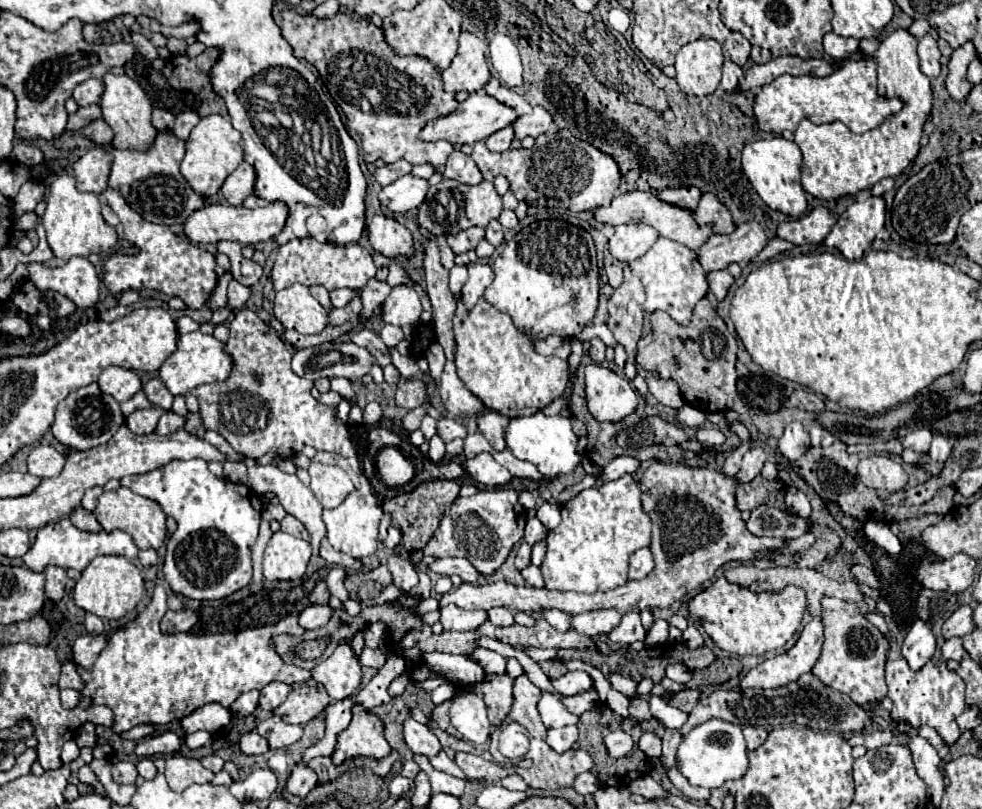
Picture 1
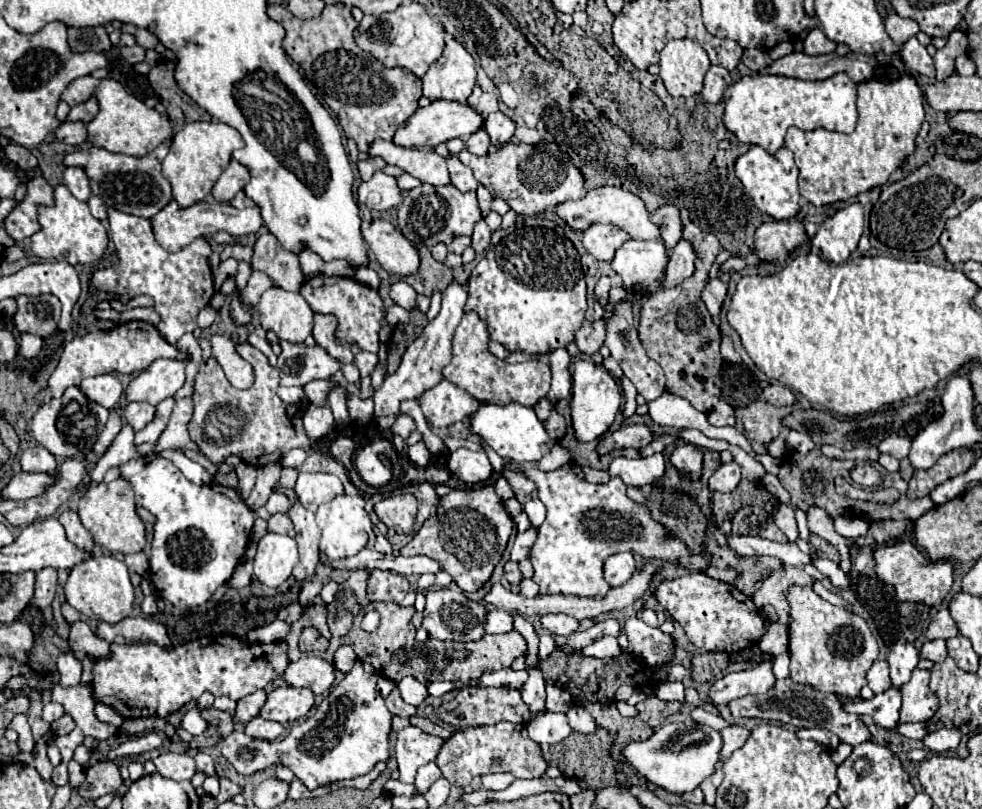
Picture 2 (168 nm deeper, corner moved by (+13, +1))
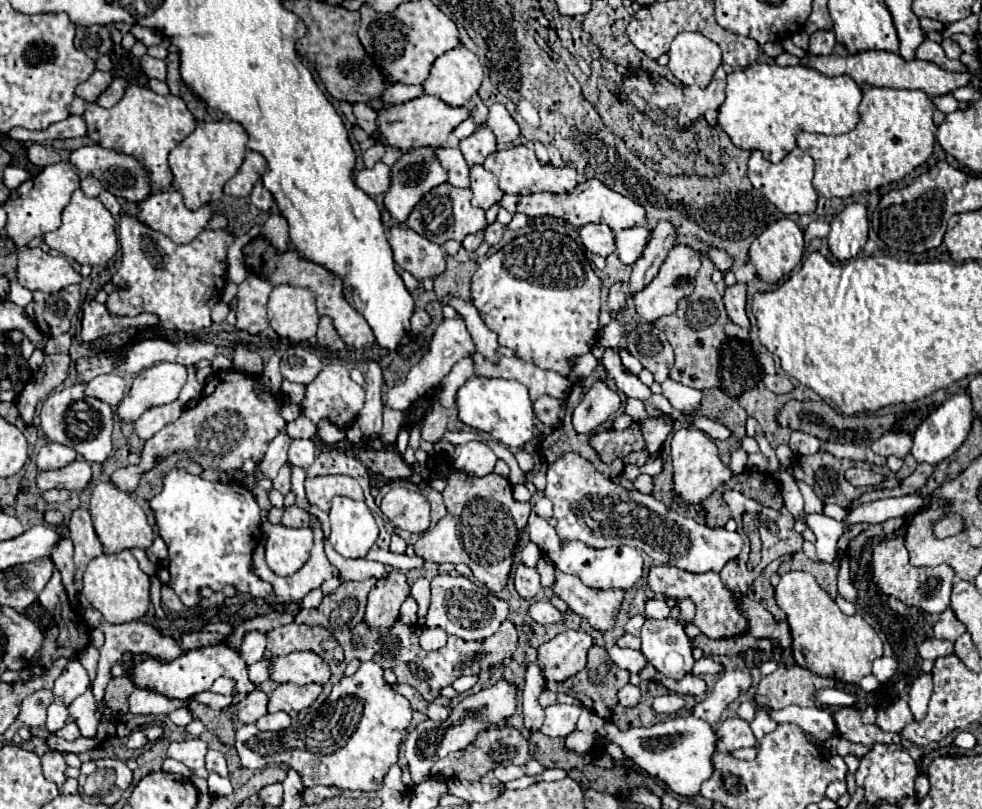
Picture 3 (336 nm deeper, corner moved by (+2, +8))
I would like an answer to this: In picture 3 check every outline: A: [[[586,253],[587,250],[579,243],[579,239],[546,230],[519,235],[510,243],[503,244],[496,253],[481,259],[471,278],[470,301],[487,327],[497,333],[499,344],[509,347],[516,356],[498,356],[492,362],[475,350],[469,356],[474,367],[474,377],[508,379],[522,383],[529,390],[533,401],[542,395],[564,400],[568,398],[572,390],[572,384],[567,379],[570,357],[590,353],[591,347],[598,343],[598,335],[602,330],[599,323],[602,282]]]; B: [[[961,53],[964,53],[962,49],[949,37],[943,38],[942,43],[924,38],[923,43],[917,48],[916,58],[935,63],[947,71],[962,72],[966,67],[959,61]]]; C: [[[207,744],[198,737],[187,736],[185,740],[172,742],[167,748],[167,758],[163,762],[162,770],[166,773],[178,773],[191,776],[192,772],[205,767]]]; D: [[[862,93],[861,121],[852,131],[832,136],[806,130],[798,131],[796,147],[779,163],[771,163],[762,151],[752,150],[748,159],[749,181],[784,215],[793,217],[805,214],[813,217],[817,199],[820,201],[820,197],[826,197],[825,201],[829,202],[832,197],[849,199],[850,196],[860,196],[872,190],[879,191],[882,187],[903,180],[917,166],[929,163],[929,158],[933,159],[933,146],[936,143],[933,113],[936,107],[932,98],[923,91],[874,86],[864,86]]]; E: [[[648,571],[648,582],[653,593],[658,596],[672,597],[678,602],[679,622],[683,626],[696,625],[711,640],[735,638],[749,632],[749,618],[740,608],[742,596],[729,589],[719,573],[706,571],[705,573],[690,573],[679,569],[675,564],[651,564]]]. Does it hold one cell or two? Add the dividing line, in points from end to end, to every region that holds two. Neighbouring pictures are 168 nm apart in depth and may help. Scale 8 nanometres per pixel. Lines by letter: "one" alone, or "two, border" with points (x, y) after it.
A: two, border (515, 356), (519, 356), (524, 360), (531, 360), (541, 368), (555, 370), (566, 376)
B: two, border (940, 43), (944, 53), (949, 58), (958, 60)
C: two, border (167, 758), (175, 758), (191, 772)
D: two, border (796, 147), (798, 146), (804, 150), (813, 160), (811, 184), (819, 197)
E: two, border (678, 602), (687, 598), (693, 604), (695, 612), (692, 623)

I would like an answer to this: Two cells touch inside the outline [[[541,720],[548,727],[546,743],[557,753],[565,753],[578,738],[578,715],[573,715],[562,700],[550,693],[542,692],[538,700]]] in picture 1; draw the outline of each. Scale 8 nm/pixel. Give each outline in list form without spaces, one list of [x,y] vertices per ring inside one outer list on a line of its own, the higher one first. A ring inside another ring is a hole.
[[[542,692],[541,699],[538,700],[538,711],[541,714],[542,723],[548,728],[576,725],[579,721],[579,716],[568,711],[562,700],[546,692]]]
[[[566,725],[561,728],[548,728],[546,743],[557,753],[565,753],[573,747],[578,738],[578,727]]]

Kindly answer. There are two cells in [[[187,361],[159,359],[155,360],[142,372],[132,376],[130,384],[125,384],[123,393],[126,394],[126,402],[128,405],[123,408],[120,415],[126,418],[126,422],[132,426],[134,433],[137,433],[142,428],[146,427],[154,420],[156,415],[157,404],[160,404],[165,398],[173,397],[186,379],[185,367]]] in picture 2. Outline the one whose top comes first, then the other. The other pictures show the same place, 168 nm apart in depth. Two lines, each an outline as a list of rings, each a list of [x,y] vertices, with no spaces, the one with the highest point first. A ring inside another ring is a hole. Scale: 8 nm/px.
[[[159,359],[142,372],[132,376],[130,384],[125,384],[123,393],[126,402],[146,402],[157,406],[165,398],[173,397],[186,379],[187,361]]]
[[[130,402],[123,408],[120,415],[126,418],[126,422],[132,426],[134,433],[137,433],[154,420],[156,412],[156,407],[146,402]]]

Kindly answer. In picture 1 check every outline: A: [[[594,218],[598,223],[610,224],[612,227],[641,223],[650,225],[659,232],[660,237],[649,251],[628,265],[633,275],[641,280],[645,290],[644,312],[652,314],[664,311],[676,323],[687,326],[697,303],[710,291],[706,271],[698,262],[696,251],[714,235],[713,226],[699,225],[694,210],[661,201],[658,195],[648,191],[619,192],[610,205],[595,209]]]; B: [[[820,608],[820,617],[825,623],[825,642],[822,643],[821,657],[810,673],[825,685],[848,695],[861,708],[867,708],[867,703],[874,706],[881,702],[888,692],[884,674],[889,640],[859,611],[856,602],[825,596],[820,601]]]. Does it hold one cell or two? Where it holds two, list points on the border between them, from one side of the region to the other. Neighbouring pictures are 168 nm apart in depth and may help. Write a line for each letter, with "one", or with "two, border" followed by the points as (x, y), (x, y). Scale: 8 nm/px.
A: two, border (660, 236), (676, 240), (695, 252)
B: one

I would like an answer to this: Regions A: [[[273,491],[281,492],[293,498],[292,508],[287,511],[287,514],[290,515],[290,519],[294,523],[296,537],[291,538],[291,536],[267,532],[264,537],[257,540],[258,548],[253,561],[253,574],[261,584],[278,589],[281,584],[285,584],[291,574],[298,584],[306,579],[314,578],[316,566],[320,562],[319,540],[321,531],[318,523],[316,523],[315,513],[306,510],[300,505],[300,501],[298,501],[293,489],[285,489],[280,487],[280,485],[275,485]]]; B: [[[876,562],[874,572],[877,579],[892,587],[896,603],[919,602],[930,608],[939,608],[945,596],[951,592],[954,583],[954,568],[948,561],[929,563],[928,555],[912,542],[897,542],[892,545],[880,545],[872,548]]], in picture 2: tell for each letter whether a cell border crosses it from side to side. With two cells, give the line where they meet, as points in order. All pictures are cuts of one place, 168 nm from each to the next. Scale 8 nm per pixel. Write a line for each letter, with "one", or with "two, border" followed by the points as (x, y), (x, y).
A: two, border (295, 538), (298, 548), (298, 560), (292, 569), (292, 573)
B: one

